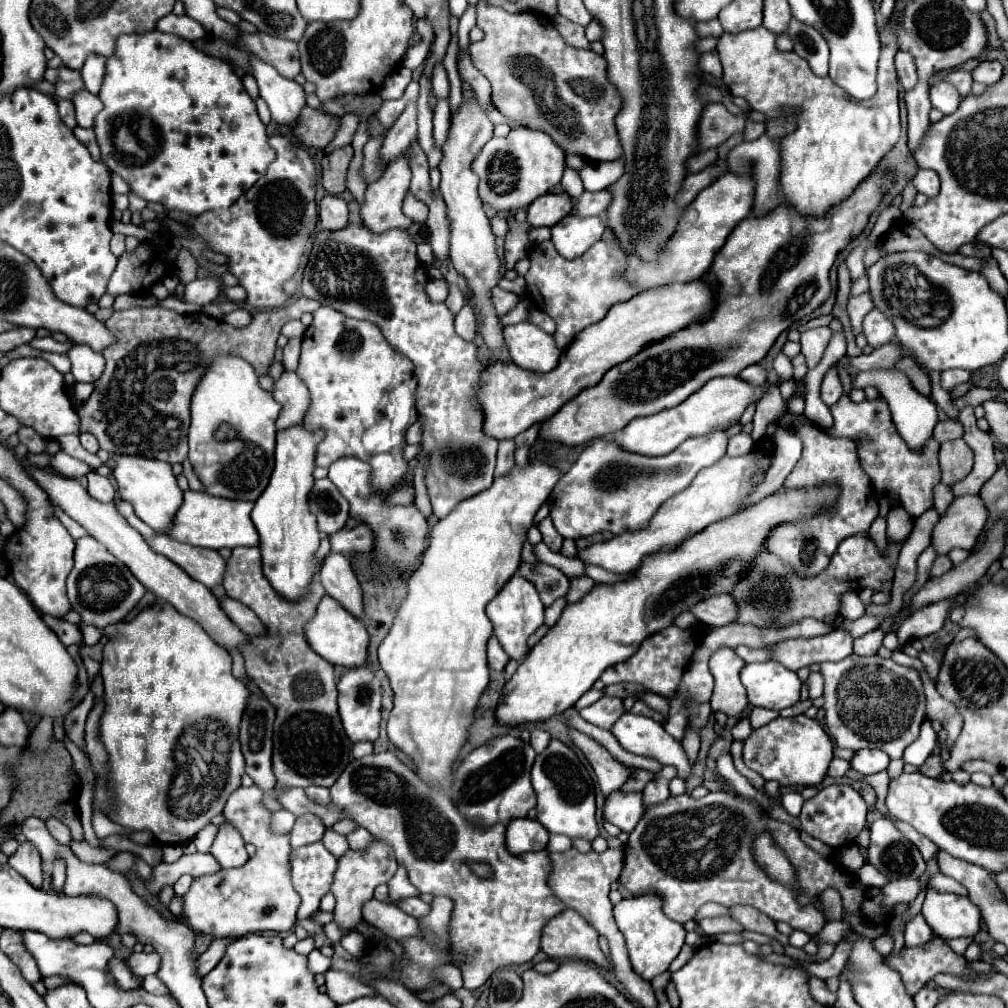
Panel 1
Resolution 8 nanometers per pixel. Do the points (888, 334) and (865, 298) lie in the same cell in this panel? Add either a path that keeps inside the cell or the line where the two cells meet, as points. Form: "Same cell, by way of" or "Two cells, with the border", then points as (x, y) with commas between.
Two cells, with the border (862, 332), (863, 318), (871, 310), (873, 310), (873, 308), (875, 308)

